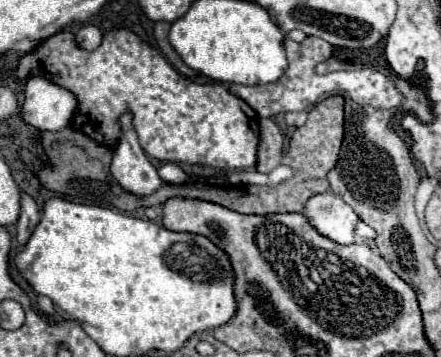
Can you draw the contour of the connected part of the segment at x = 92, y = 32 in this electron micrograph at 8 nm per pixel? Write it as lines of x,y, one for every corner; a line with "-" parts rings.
84,25
84,27
78,29
78,33
76,33
76,41
80,43
80,47
92,51
92,49
96,49
96,47
100,45
102,33
100,33
100,29
98,29
96,25

